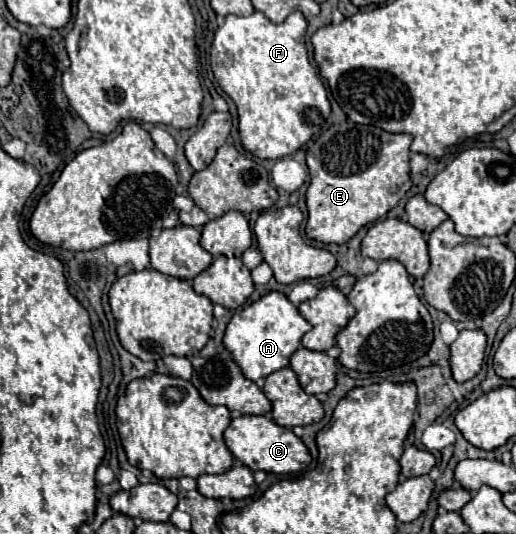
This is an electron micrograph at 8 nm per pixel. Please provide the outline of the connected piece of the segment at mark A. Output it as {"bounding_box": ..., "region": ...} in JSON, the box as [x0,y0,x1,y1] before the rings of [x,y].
{"bounding_box":[224,292,312,380],"region":[[[268,292],[260,300],[252,302],[244,310],[236,312],[224,332],[224,346],[230,350],[234,362],[240,366],[242,374],[248,380],[258,380],[266,378],[274,370],[286,368],[290,356],[298,350],[302,336],[310,330],[312,326],[300,316],[298,308],[288,302],[288,298],[280,292]]]}

